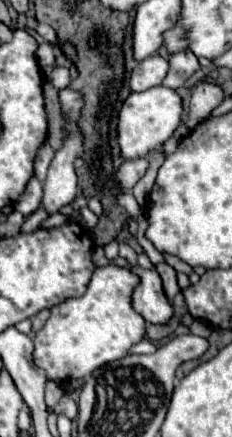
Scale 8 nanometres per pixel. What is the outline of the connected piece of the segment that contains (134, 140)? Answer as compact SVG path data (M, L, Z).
M154 86L144 92L132 92L118 112L118 144L122 156L126 160L144 158L150 150L164 144L172 136L180 124L180 116L182 100L174 90L166 86Z

